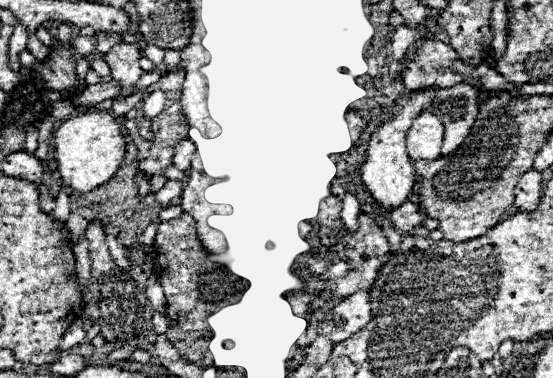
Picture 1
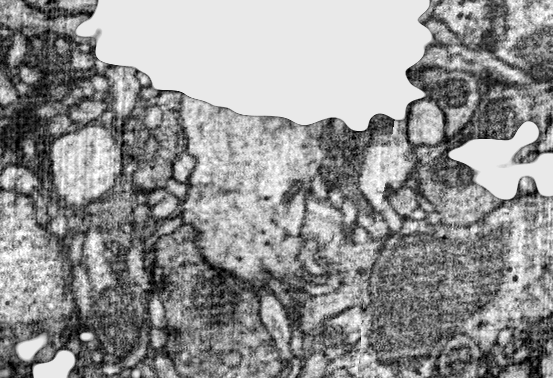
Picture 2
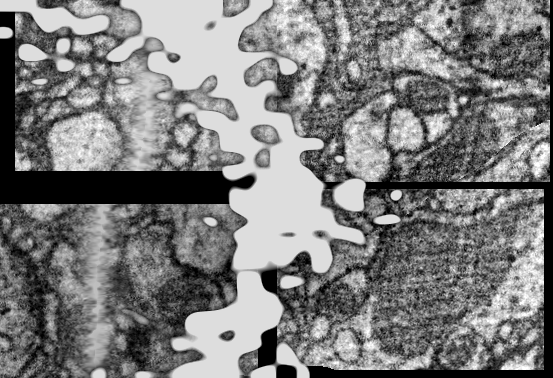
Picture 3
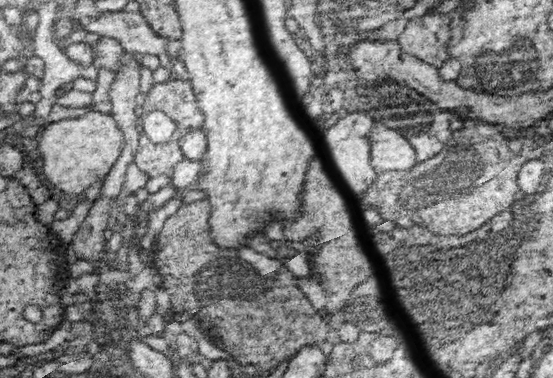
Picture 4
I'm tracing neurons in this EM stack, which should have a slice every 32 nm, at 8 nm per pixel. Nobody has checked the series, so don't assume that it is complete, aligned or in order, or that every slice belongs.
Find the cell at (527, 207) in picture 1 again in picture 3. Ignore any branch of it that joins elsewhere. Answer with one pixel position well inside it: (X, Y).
(543, 157)

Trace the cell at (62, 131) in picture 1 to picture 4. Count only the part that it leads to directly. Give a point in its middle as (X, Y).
(78, 151)

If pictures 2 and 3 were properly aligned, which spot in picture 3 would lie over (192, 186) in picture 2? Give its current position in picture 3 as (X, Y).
(193, 155)

